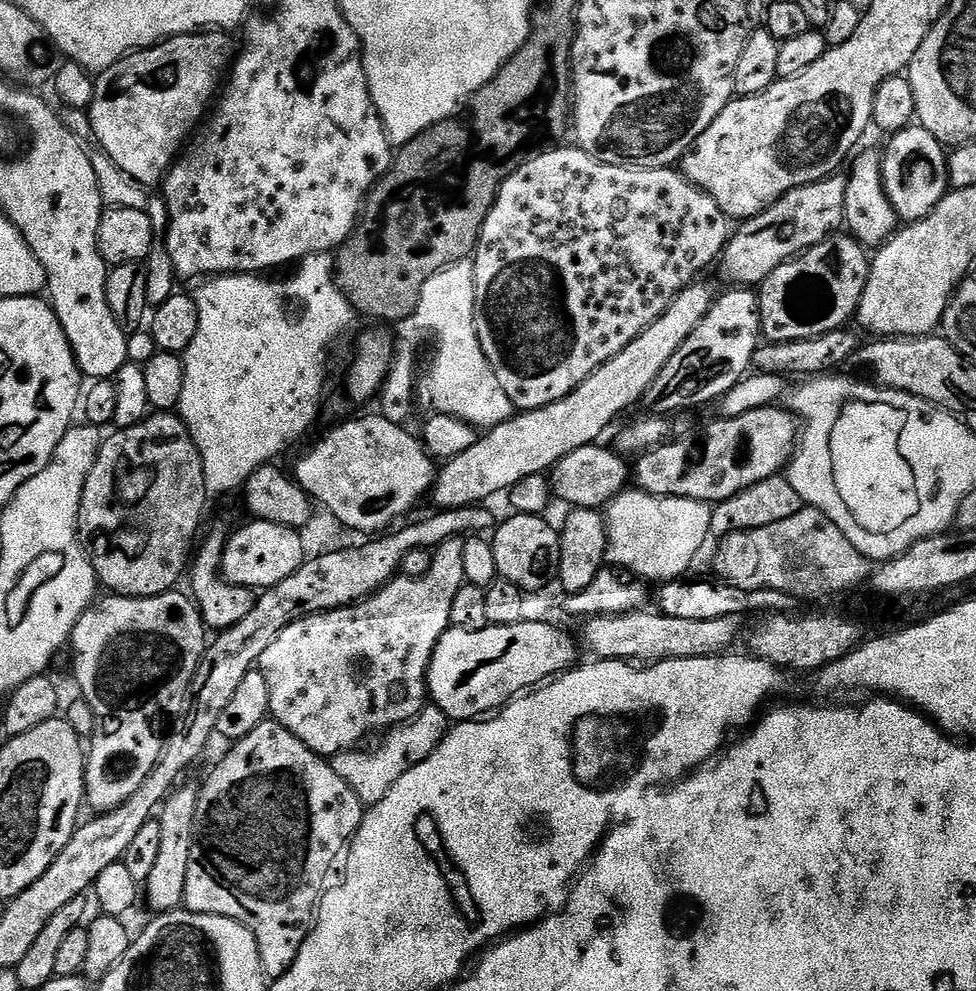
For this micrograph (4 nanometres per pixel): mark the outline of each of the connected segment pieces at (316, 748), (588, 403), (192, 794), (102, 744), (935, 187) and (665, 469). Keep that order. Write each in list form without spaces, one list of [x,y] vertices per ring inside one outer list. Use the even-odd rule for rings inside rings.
[[[457,538],[441,544],[439,548],[435,549],[430,570],[426,570],[426,574],[422,574],[418,578],[410,578],[403,574],[397,575],[387,586],[378,589],[373,596],[361,600],[359,604],[351,604],[349,608],[339,608],[333,612],[319,612],[316,616],[307,616],[286,626],[286,630],[282,630],[282,634],[278,634],[278,638],[274,642],[270,642],[266,654],[262,654],[258,665],[262,678],[266,678],[266,687],[270,690],[271,719],[286,730],[290,730],[290,734],[294,734],[300,740],[310,742],[313,752],[317,752],[318,755],[325,758],[331,758],[339,752],[351,752],[357,746],[363,745],[360,743],[371,732],[381,731],[380,733],[383,733],[385,730],[409,723],[421,715],[426,707],[426,701],[429,699],[428,667],[432,661],[432,655],[442,634],[446,634],[449,630],[450,606],[454,606],[454,598],[458,595],[458,590],[462,590],[462,586],[466,583],[463,574],[464,543],[463,539]]]
[[[693,282],[683,288],[672,304],[630,346],[626,346],[614,358],[610,358],[590,378],[586,378],[566,398],[538,410],[514,414],[506,422],[487,429],[470,450],[447,461],[437,471],[430,500],[440,510],[470,508],[483,505],[491,496],[507,493],[522,478],[539,476],[551,470],[568,454],[596,444],[600,435],[623,414],[643,401],[646,390],[658,378],[662,366],[674,358],[674,354],[690,338],[712,309],[714,292],[701,282]]]
[[[187,784],[177,787],[176,791],[158,809],[162,843],[160,843],[154,871],[142,885],[143,895],[144,892],[148,895],[148,904],[156,914],[177,911],[184,903],[186,870],[190,866],[190,850],[194,846],[198,798],[200,797],[200,788],[197,785]]]
[[[180,590],[163,592],[160,596],[151,596],[150,598],[134,598],[133,596],[118,596],[115,594],[105,595],[103,598],[97,599],[92,607],[87,608],[82,614],[82,618],[78,618],[78,622],[72,631],[70,641],[70,649],[72,648],[72,668],[76,671],[76,684],[81,688],[82,699],[86,701],[94,710],[94,718],[96,719],[96,731],[90,737],[90,747],[87,749],[85,757],[84,769],[84,790],[85,801],[88,806],[92,806],[97,813],[109,812],[118,806],[126,803],[134,796],[136,791],[146,782],[146,778],[150,778],[150,772],[154,770],[154,766],[160,761],[160,756],[164,752],[166,743],[166,728],[164,732],[164,719],[172,712],[172,707],[176,703],[185,699],[186,693],[192,687],[192,679],[200,665],[200,659],[204,656],[206,647],[206,629],[200,618],[200,611],[196,608],[195,603],[187,595],[184,596]]]
[[[909,126],[900,132],[891,133],[887,140],[888,145],[882,151],[880,161],[885,194],[901,221],[926,218],[950,191],[949,153],[945,145],[940,144],[934,134],[930,134],[930,130],[919,126]]]
[[[782,407],[758,408],[739,414],[738,417],[716,418],[713,419],[713,424],[706,425],[697,436],[692,436],[689,440],[676,440],[673,444],[663,442],[649,448],[648,451],[635,457],[635,487],[651,496],[677,496],[715,506],[724,500],[734,498],[734,494],[766,478],[783,473],[798,443],[798,420],[787,407],[784,407],[785,409]]]

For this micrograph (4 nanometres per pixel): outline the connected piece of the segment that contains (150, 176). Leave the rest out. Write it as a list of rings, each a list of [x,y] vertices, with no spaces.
[[[197,30],[186,36],[169,36],[151,48],[142,48],[121,56],[114,66],[95,77],[96,92],[86,109],[86,115],[100,143],[97,144],[99,151],[109,156],[144,189],[159,189],[163,185],[165,176],[177,159],[180,139],[183,136],[191,137],[197,125],[205,119],[209,111],[208,95],[217,91],[234,60],[234,48],[232,52],[232,40],[228,36],[231,35],[224,30]]]

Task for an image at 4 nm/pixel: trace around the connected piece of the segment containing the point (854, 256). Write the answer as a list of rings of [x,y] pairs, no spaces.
[[[833,234],[813,248],[807,248],[787,264],[778,266],[778,270],[767,276],[758,288],[761,337],[769,344],[798,342],[802,338],[814,338],[845,327],[849,323],[847,320],[855,317],[856,307],[860,305],[866,290],[870,256],[864,252],[867,252],[865,245],[859,244],[851,236]]]

